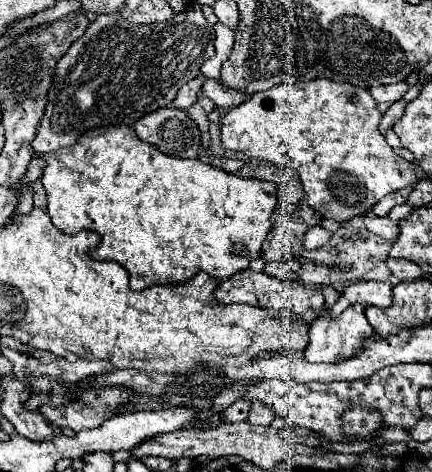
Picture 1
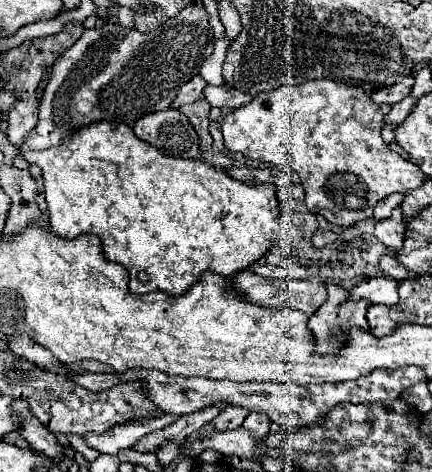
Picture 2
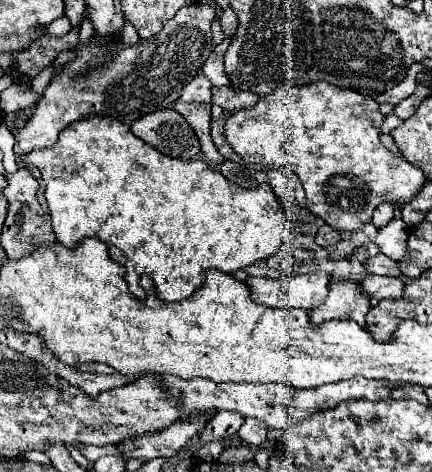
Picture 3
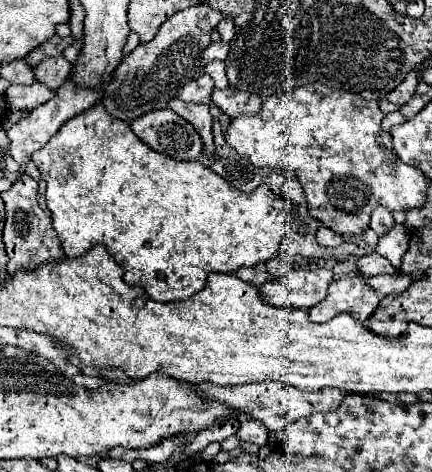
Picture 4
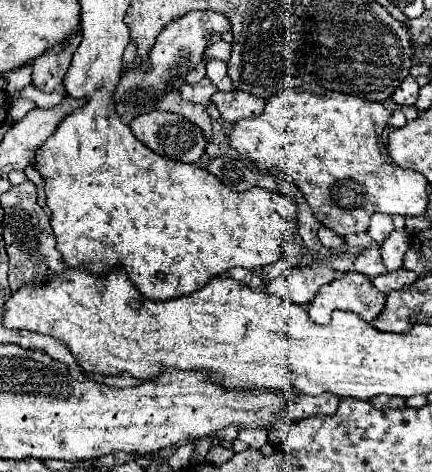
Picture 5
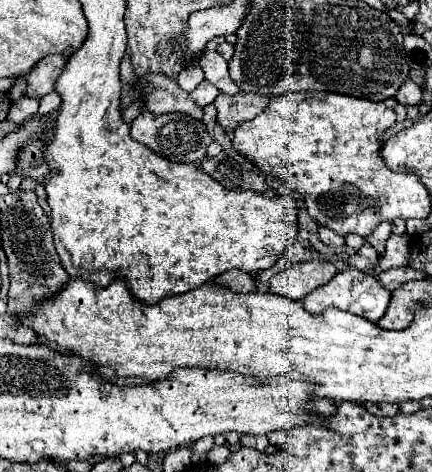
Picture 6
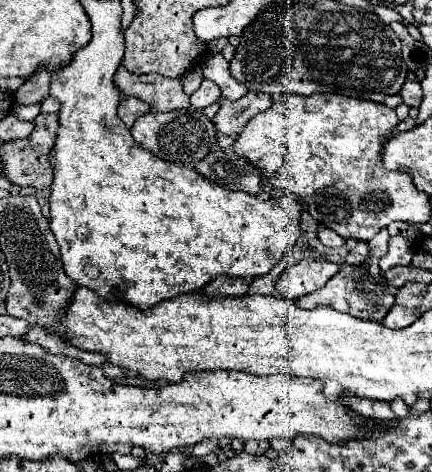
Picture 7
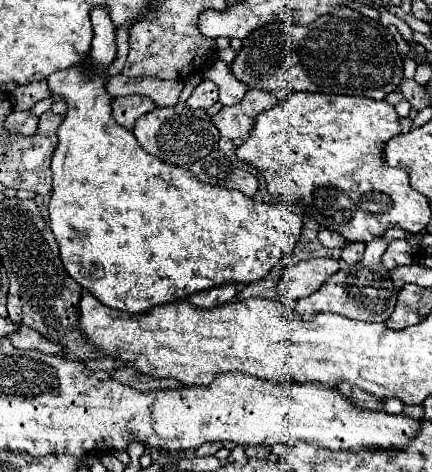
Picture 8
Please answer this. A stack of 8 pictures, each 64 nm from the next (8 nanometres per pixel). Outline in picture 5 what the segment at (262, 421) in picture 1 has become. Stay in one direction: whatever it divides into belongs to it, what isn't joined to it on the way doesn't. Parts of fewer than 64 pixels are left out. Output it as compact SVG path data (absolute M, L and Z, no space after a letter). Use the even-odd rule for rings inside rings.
M244 428L244 430L240 430L238 440L246 442L252 448L262 448L268 442L266 436L268 436L266 428Z

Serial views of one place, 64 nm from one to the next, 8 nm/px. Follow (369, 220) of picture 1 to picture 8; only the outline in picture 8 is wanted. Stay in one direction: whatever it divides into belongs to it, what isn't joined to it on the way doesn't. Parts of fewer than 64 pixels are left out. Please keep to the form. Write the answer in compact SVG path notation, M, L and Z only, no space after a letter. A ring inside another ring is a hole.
M394 240L388 244L386 254L382 256L382 264L386 270L392 270L396 266L414 264L414 248L408 240Z

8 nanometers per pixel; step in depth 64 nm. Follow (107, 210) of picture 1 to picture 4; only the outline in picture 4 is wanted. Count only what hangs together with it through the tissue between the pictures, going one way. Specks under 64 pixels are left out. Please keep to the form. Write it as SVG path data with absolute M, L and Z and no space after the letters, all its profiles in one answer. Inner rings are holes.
M96 104L88 112L82 112L80 116L68 120L42 150L32 154L32 162L38 166L42 178L46 180L46 204L48 204L48 210L52 214L52 224L54 224L54 230L58 232L58 239L60 240L62 250L66 252L66 256L76 258L76 256L84 254L90 246L104 244L106 250L112 254L112 258L126 270L126 284L142 286L148 292L148 296L152 300L156 300L156 302L176 302L176 300L190 298L192 294L200 292L200 288L206 286L206 276L210 272L232 274L232 272L236 272L242 266L256 266L258 262L266 262L266 260L274 258L282 238L288 232L290 222L294 220L290 204L286 200L278 198L268 186L260 186L254 192L246 194L246 192L240 192L238 188L230 186L222 176L214 174L202 162L178 162L174 158L158 154L148 144L144 144L140 138L136 138L132 134L128 122L122 122L122 120L110 116L104 110L102 104Z

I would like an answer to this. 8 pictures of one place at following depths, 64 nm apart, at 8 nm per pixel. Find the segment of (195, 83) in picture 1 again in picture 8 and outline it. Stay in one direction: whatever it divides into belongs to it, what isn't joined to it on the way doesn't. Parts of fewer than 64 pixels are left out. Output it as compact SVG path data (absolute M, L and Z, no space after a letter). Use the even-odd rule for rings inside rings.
M204 80L202 84L196 86L192 96L186 100L188 106L192 108L210 108L218 100L218 86L212 80Z

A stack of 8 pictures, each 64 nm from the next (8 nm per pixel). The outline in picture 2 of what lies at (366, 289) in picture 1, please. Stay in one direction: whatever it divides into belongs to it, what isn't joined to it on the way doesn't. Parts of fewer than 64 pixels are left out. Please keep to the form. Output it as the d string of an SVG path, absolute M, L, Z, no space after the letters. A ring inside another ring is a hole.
M368 278L350 290L348 300L368 300L370 304L394 306L398 302L398 282L390 278Z

